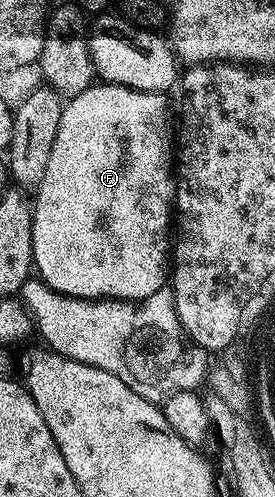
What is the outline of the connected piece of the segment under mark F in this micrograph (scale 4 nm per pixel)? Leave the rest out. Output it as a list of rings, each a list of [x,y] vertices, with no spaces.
[[[96,82],[85,93],[66,100],[61,113],[61,125],[57,125],[57,141],[53,141],[53,153],[49,153],[49,166],[41,177],[33,195],[31,228],[33,229],[34,270],[49,289],[73,299],[122,299],[138,301],[157,293],[157,289],[169,283],[169,232],[173,227],[175,202],[175,173],[173,170],[173,111],[167,108],[166,94],[158,91],[138,91],[116,83]]]

